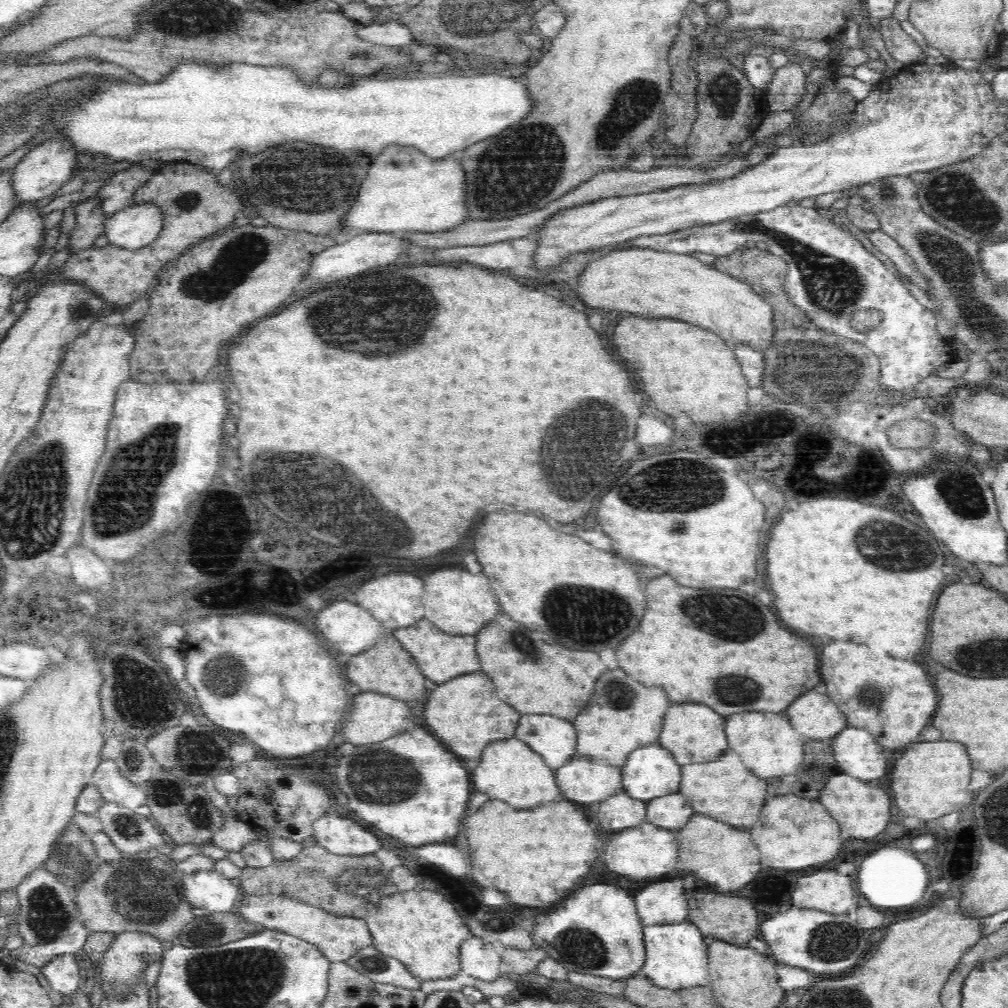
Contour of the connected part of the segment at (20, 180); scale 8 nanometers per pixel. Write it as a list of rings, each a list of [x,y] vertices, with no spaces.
[[[52,138],[46,144],[36,145],[12,169],[11,181],[18,203],[33,202],[54,195],[72,176],[76,166],[76,152],[62,138]]]

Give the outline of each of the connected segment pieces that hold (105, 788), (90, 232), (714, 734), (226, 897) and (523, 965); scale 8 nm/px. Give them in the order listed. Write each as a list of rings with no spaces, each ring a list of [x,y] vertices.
[[[101,760],[92,774],[92,782],[105,801],[134,810],[141,817],[152,818],[144,787],[124,778],[116,761]]]
[[[98,196],[74,204],[76,226],[72,229],[67,246],[70,254],[78,254],[90,246],[95,246],[96,238],[104,232],[108,216],[99,207]]]
[[[671,703],[658,736],[662,748],[672,753],[678,764],[687,764],[718,760],[729,749],[725,731],[725,718],[704,704]]]
[[[214,869],[184,874],[182,887],[184,897],[192,908],[206,909],[209,914],[235,911],[241,897],[237,882],[225,878]]]
[[[500,947],[499,955],[501,956],[501,972],[515,975],[524,975],[534,971],[536,965],[548,957],[544,950],[536,947],[530,950]]]

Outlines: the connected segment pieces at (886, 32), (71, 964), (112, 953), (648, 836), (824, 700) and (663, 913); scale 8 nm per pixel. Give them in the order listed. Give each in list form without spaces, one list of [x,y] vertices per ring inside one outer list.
[[[883,19],[878,22],[878,26],[885,42],[885,49],[894,60],[900,60],[905,66],[924,62],[926,56],[922,48],[901,29],[898,22]]]
[[[72,954],[56,956],[41,969],[42,980],[66,999],[80,986],[80,969],[74,957]]]
[[[137,931],[118,934],[112,946],[95,959],[95,965],[98,967],[100,975],[100,990],[102,990],[103,996],[110,996],[112,1000],[112,998],[120,998],[120,996],[128,994],[132,984],[138,982],[138,978],[144,974],[146,968],[152,962],[162,960],[167,945],[154,936]]]
[[[646,821],[636,828],[628,828],[614,834],[614,838],[606,846],[604,858],[606,858],[608,870],[612,872],[626,874],[636,880],[658,878],[672,870],[672,864],[678,858],[678,840],[676,840],[676,834],[670,832],[670,829],[658,827]]]
[[[814,690],[793,700],[784,714],[805,740],[831,740],[848,726],[838,705],[827,694]]]
[[[678,880],[652,884],[636,894],[636,906],[644,926],[686,921],[688,906]]]

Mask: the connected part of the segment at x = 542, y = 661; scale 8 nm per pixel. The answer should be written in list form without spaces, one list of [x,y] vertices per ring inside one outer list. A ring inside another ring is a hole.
[[[498,614],[476,634],[476,654],[481,671],[492,680],[496,695],[522,715],[528,713],[552,714],[571,721],[578,716],[594,690],[596,680],[606,672],[606,664],[596,652],[568,650],[542,632],[532,632],[520,622],[512,622]],[[568,704],[576,704],[576,712],[568,712]]]

